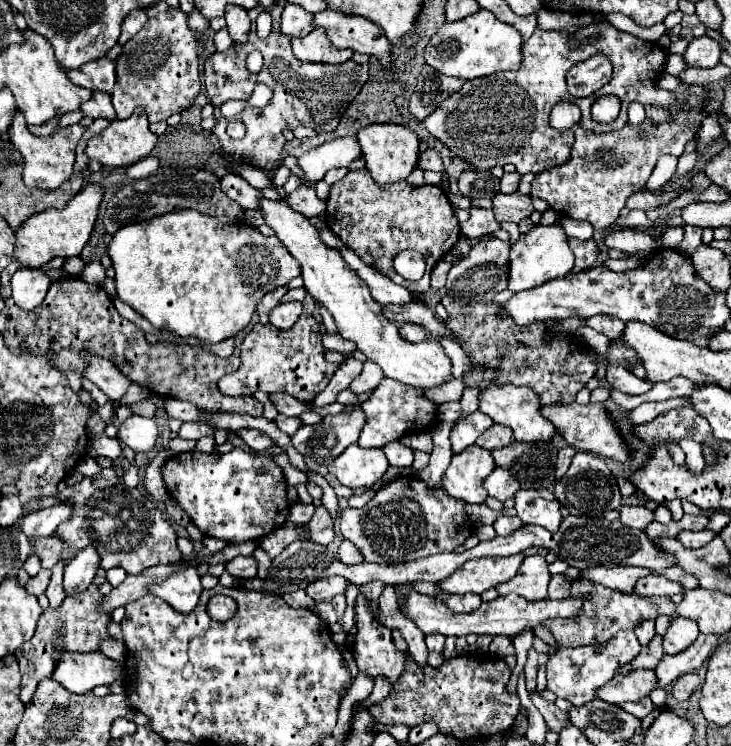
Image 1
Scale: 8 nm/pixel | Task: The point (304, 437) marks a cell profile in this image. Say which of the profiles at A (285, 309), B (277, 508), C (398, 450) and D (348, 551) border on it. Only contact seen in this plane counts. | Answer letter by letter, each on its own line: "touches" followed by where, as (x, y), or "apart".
A: apart
B: apart
C: apart
D: apart

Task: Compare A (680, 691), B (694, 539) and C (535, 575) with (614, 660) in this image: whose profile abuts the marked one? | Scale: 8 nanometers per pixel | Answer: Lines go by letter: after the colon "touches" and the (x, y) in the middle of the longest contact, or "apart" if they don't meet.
A: apart
B: apart
C: apart

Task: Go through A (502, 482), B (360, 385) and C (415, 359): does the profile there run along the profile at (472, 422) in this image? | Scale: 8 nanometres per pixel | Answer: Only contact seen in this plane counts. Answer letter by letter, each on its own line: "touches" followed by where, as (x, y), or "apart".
A: apart
B: apart
C: apart

